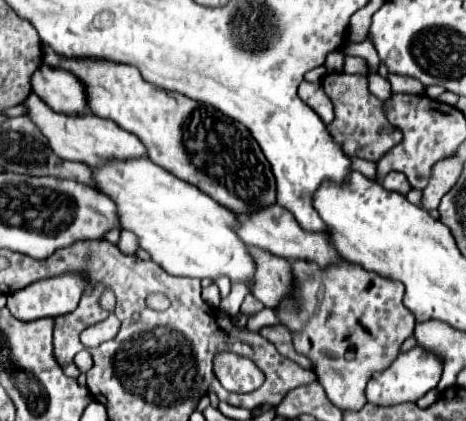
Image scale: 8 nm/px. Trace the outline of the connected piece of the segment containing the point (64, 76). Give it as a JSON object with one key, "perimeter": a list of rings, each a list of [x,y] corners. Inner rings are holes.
{"perimeter":[[[43,64],[33,74],[33,92],[59,114],[89,114],[85,84],[69,70]]]}

